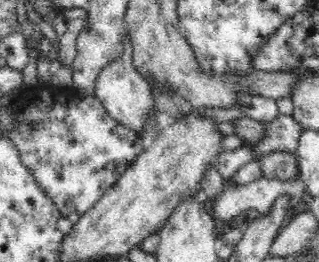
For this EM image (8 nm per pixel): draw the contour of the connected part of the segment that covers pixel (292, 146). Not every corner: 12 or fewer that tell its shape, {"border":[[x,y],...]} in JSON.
{"border":[[292,115],[266,124],[250,145],[259,160],[278,150],[295,154],[303,130]]}

